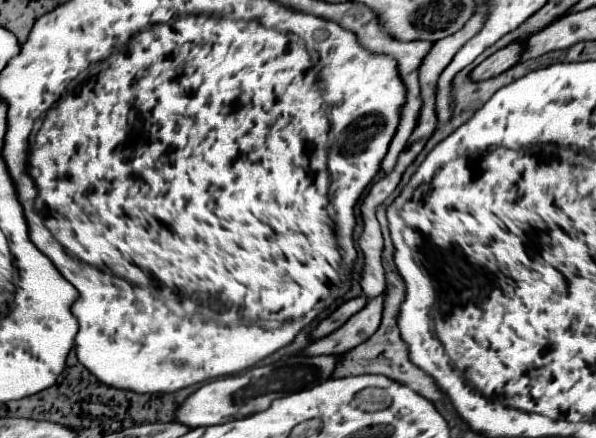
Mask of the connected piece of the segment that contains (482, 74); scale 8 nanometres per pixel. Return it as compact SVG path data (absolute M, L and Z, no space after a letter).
M522 42L508 44L506 48L498 50L496 54L492 54L492 56L486 58L484 62L480 62L480 64L470 72L470 80L472 80L472 82L480 82L480 80L488 80L488 78L492 78L492 76L502 74L504 70L512 68L512 66L518 62L518 56L520 56L522 50L524 50L524 44L522 44Z

